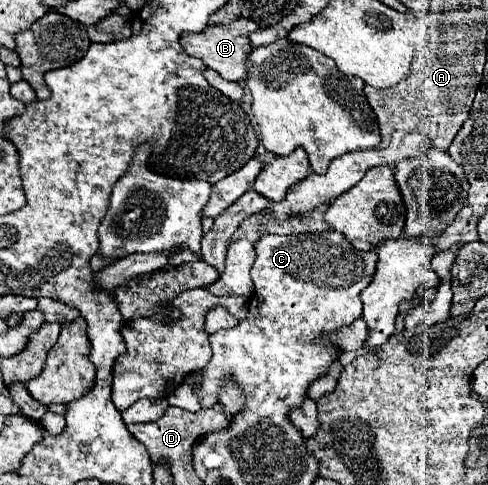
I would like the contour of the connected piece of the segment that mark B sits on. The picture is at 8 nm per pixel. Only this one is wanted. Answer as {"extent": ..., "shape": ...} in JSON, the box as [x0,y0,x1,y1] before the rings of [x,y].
{"extent":[180,19,258,81],"shape":[[[234,19],[232,23],[226,23],[226,25],[208,25],[200,33],[184,33],[180,37],[180,45],[184,47],[184,51],[190,57],[202,59],[202,63],[206,67],[214,69],[224,79],[240,81],[240,79],[246,77],[246,71],[248,71],[246,59],[248,59],[248,53],[252,51],[250,41],[248,41],[248,33],[252,33],[256,29],[258,29],[258,25],[250,19]]]}

